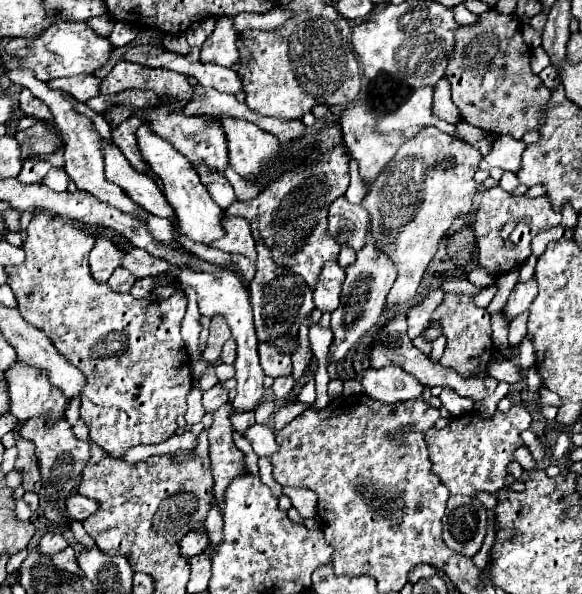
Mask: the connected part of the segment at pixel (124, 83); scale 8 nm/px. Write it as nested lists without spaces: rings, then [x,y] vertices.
[[[122,60],[100,82],[100,94],[116,94],[116,92],[122,92],[128,88],[130,90],[160,90],[158,92],[160,102],[156,106],[148,106],[148,110],[144,110],[144,116],[132,114],[128,120],[120,122],[118,128],[112,128],[112,142],[122,150],[122,154],[128,158],[128,162],[132,164],[132,168],[136,172],[142,172],[154,180],[154,172],[148,164],[142,162],[138,142],[136,142],[136,130],[142,124],[148,124],[152,132],[156,132],[160,138],[170,142],[180,154],[184,154],[190,160],[194,170],[200,166],[206,166],[210,172],[218,172],[218,174],[226,172],[226,168],[228,168],[228,140],[224,134],[224,126],[220,126],[218,116],[212,118],[212,116],[202,114],[200,118],[192,118],[192,116],[184,114],[184,106],[188,106],[188,98],[192,98],[194,88],[196,88],[188,82],[188,78],[184,74],[176,74],[176,72],[164,70],[164,68],[136,66],[132,62]]]

